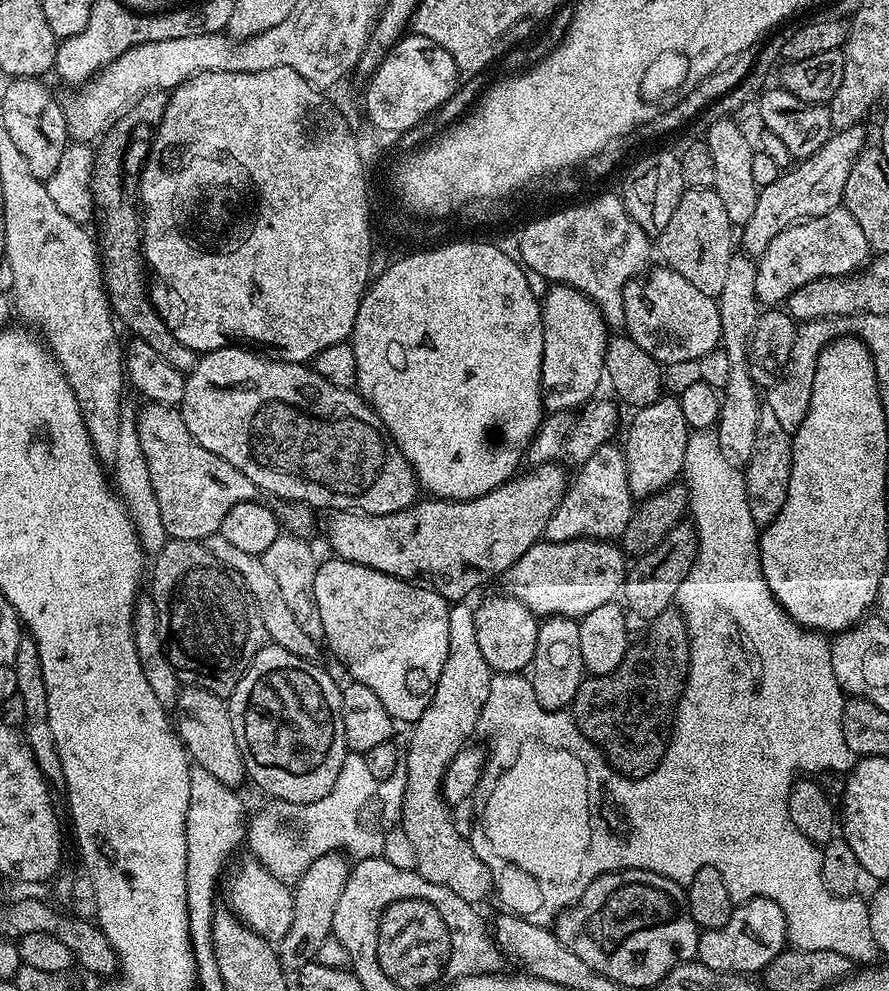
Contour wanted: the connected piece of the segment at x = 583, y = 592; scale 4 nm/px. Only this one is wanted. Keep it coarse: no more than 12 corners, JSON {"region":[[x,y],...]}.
{"region":[[595,538],[538,542],[510,594],[538,618],[621,595],[626,555]]}

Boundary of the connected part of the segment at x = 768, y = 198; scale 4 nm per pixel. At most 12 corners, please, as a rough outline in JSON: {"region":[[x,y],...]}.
{"region":[[862,129],[837,131],[760,189],[742,226],[758,258],[782,230],[841,207]]}

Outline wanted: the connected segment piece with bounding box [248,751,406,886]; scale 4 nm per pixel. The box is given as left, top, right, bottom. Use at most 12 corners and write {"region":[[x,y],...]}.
{"region":[[349,751],[326,798],[248,828],[249,853],[289,886],[327,852],[379,857],[403,771],[370,774]]}

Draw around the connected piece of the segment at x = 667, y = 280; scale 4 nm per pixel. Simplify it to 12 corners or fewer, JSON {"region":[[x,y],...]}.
{"region":[[682,274],[624,287],[623,331],[661,365],[720,344],[720,311]]}

